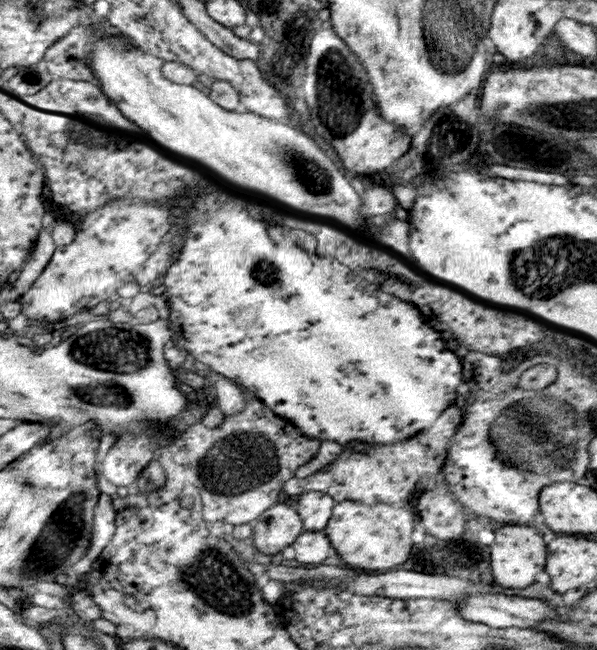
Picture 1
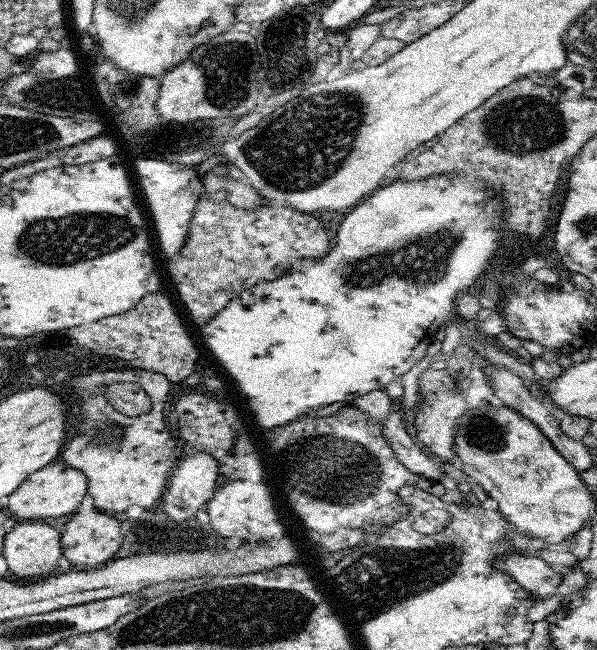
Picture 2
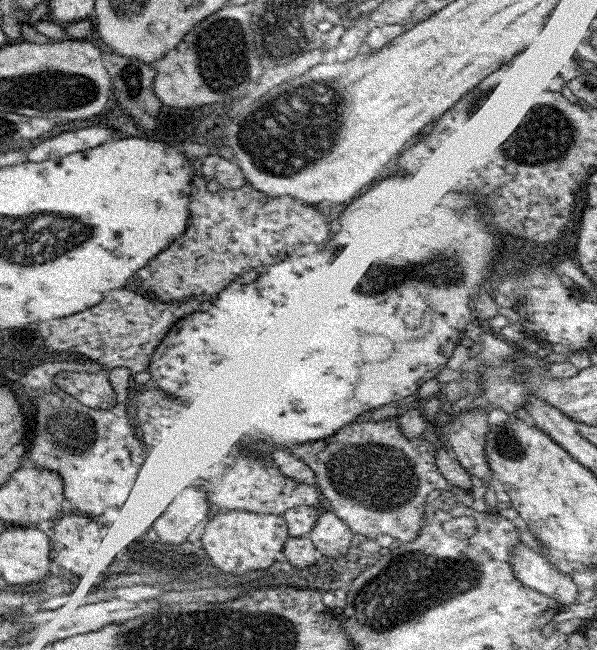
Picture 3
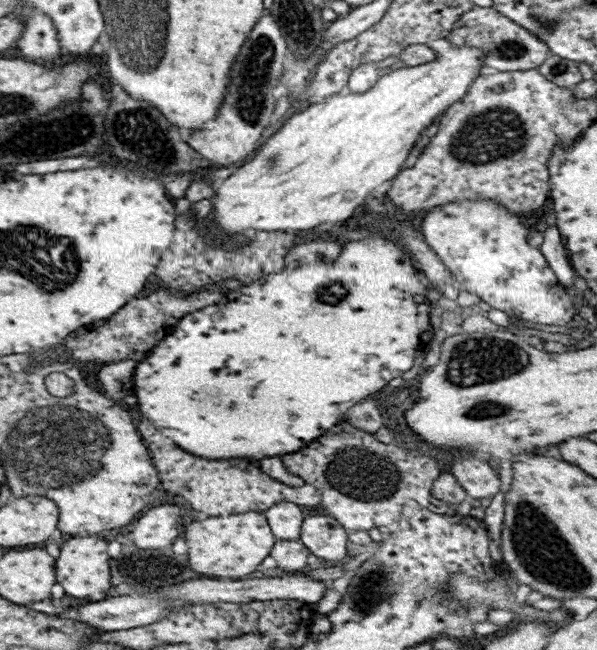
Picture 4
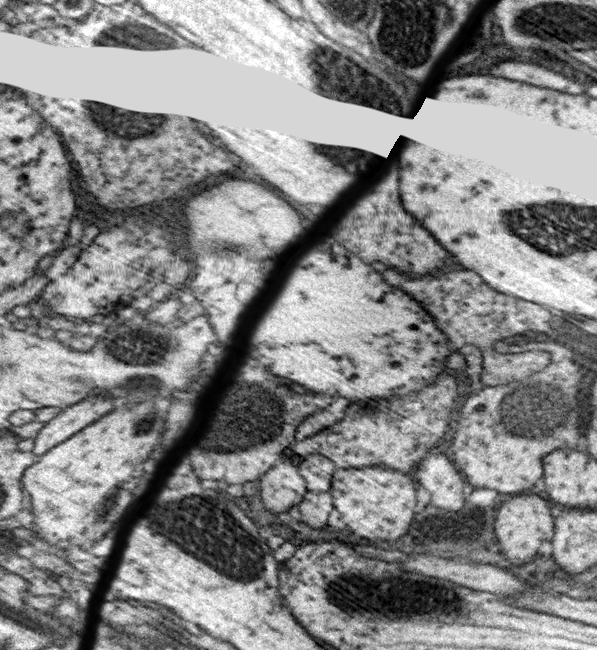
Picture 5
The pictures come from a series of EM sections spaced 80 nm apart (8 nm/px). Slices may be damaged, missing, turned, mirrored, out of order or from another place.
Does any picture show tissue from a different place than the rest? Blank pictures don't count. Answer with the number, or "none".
none

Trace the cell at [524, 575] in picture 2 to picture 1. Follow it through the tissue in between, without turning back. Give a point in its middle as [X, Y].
[103, 516]

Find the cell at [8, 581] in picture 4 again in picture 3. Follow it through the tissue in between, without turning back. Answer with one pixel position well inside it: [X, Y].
[23, 555]

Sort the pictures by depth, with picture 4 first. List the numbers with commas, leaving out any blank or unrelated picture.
4, 1, 5, 3, 2

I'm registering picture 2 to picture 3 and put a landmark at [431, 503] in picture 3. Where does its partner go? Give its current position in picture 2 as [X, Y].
[395, 499]

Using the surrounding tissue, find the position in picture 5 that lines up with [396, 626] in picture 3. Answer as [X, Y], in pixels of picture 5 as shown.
[219, 573]

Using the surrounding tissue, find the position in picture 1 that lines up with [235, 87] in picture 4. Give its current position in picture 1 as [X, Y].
[356, 100]

